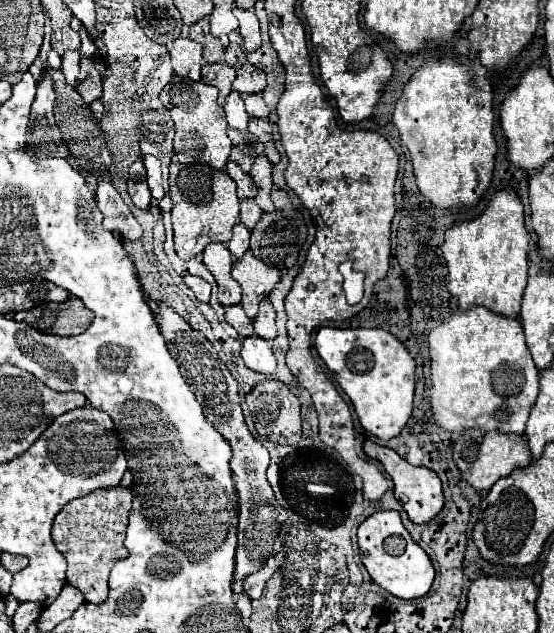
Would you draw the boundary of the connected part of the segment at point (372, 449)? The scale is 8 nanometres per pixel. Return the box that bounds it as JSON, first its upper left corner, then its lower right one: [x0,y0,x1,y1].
[364,441,444,523]

